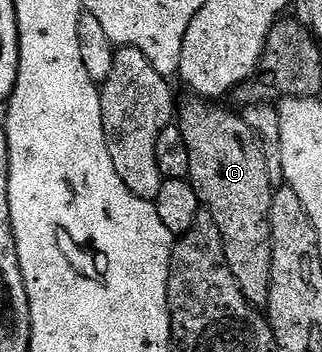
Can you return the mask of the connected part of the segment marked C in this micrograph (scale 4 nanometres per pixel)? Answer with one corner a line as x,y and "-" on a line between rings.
187,98
187,101
180,103
177,108
177,127
181,130
181,138
185,138
185,146
189,146
189,177
191,185
195,187
195,193
199,196
199,203
217,222
217,230
221,230
221,242
225,246
225,258
229,262
229,270
233,270
233,278
237,278
237,286
241,286
241,294
249,303
256,306
266,305
271,289
271,275
273,274
273,262
271,261
271,231
269,230
269,206
271,205
271,172
267,169
267,156
259,149
259,144
255,141
255,136
251,133
251,128
239,116
234,116
231,112
226,112
215,102
208,102
202,98

